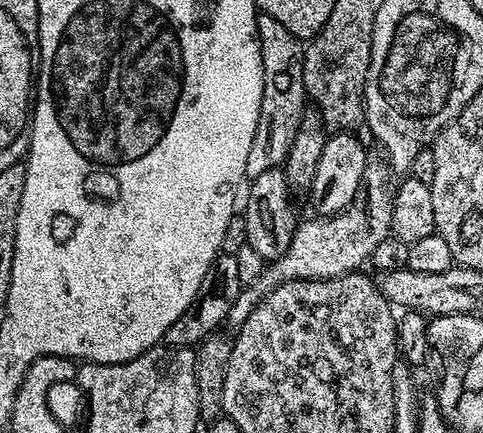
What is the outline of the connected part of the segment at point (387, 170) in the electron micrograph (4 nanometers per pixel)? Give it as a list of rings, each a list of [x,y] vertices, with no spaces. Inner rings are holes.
[[[369,152],[366,159],[364,184],[354,195],[354,199],[340,213],[332,217],[313,216],[313,221],[301,220],[290,239],[290,247],[276,261],[262,271],[256,281],[249,281],[241,288],[234,307],[230,307],[227,324],[239,327],[250,319],[254,307],[266,294],[274,291],[287,281],[325,281],[331,277],[341,277],[355,273],[367,266],[372,259],[374,247],[382,243],[392,233],[392,216],[397,182],[392,181],[394,170],[383,152]],[[376,152],[376,153],[375,153]]]

